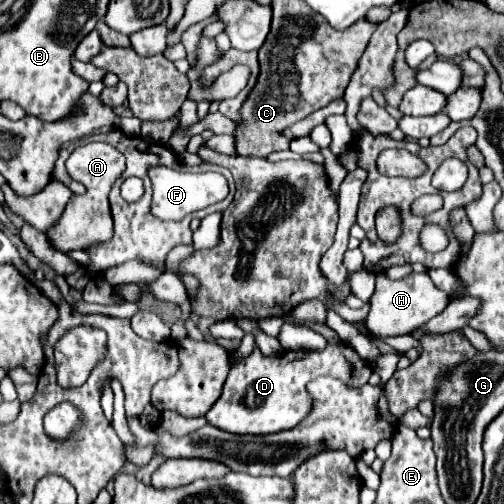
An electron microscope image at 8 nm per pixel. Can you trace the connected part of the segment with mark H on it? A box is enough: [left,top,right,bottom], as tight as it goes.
[366,274,450,338]

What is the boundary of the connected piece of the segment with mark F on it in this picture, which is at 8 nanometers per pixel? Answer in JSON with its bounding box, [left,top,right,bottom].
[150,166,228,220]

